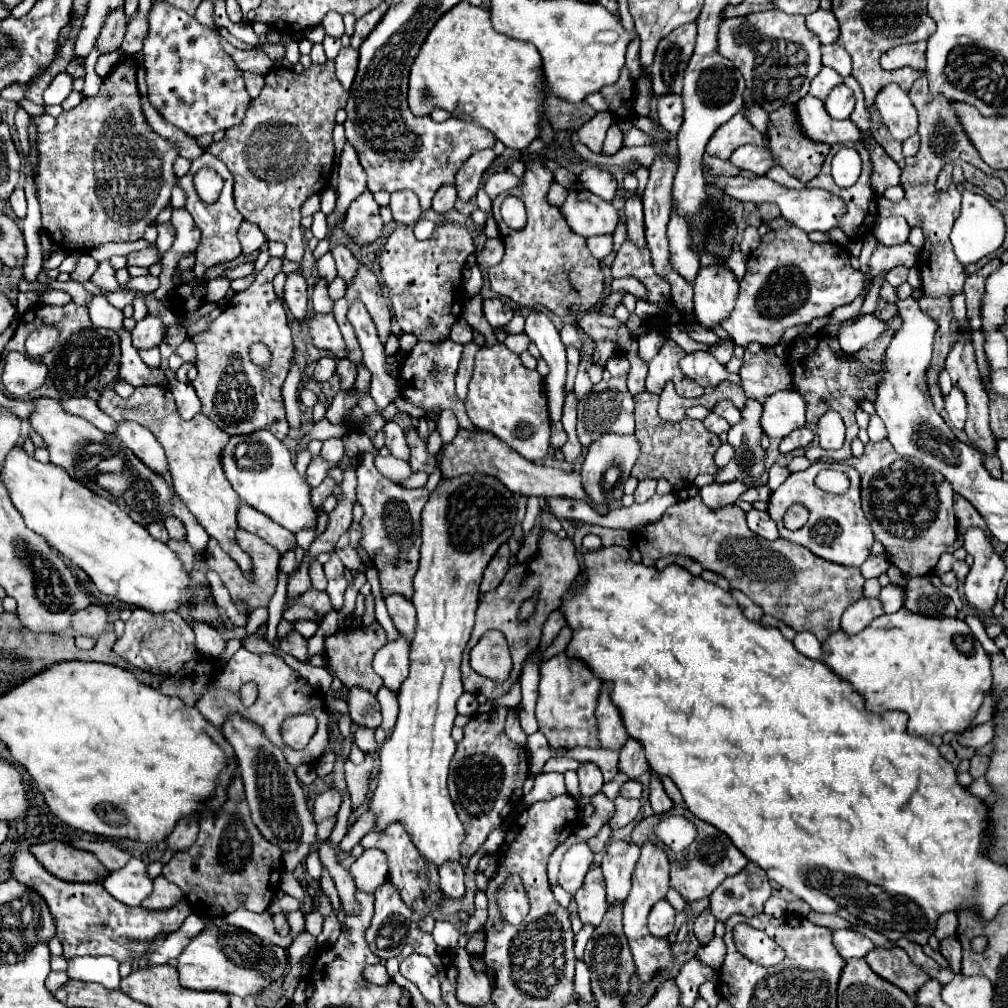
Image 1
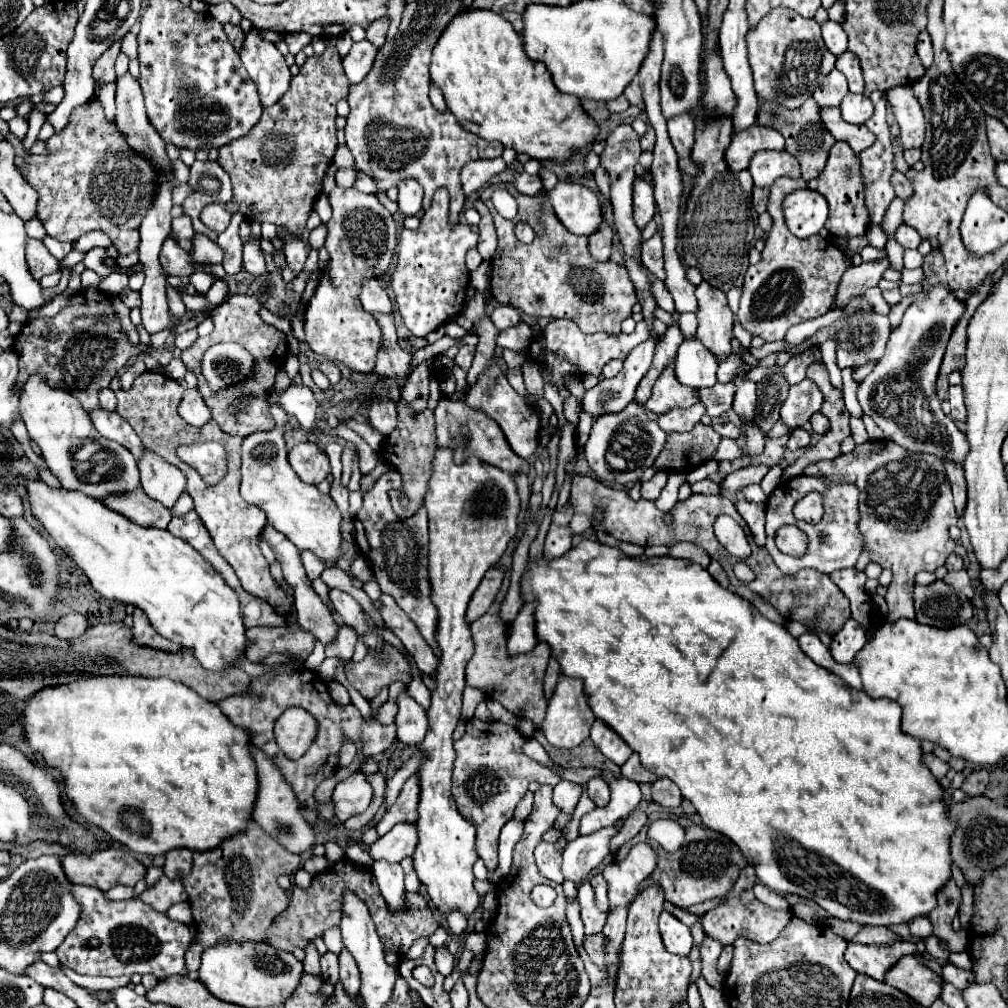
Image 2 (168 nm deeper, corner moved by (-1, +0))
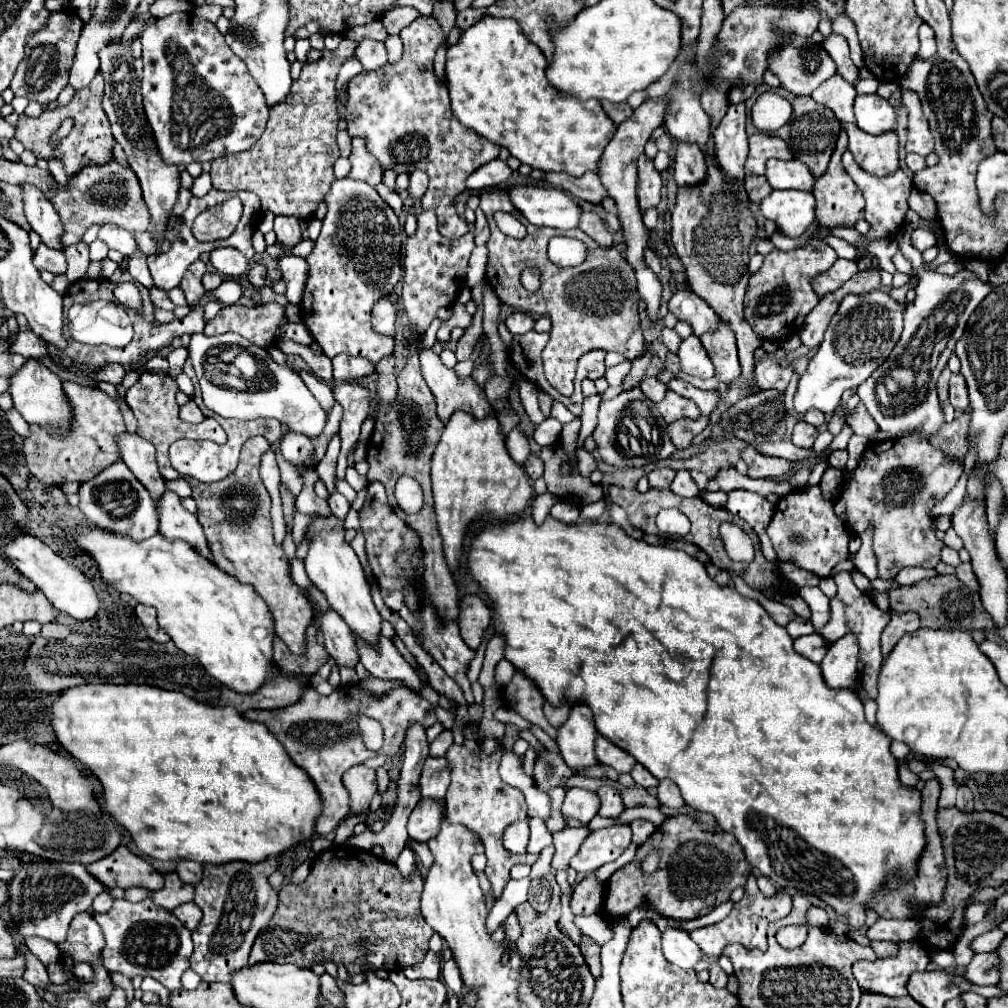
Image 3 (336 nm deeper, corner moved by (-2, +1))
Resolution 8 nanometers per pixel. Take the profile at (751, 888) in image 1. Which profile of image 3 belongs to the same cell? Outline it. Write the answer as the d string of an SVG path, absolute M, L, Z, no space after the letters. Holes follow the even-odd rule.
M750 874L746 884L744 884L744 898L738 904L734 904L732 912L724 920L716 922L716 924L692 930L690 938L702 948L704 954L714 956L714 958L718 958L722 954L722 950L728 944L734 944L734 942L738 942L738 944L742 944L746 948L766 950L766 932L768 932L770 922L786 918L790 914L790 908L792 908L792 896L788 892L778 892L774 898L764 898L760 894L758 886L756 886L756 876Z

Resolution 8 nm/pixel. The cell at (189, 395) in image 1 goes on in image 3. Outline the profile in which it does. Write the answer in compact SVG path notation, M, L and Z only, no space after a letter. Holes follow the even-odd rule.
M190 400L190 402L186 402L186 404L180 408L180 418L182 418L184 422L198 424L198 422L204 420L204 414L202 414L202 410L198 408L198 404L196 404L194 400Z

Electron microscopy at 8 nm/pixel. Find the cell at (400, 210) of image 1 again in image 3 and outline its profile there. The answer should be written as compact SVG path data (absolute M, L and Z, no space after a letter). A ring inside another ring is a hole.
M414 170L414 172L410 174L408 194L410 194L414 200L420 200L420 198L424 196L426 188L428 188L428 176L426 176L426 172L422 172L422 170Z

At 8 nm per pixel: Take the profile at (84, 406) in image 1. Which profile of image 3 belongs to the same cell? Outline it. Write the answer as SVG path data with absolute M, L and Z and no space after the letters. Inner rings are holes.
M122 432L122 436L118 436L118 450L126 466L146 486L152 498L158 500L164 492L164 478L158 472L154 446L138 434Z

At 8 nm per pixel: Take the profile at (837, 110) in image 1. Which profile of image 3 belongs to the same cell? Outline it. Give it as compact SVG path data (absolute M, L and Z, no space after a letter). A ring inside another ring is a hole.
M878 94L856 96L854 116L858 128L862 128L868 134L882 134L894 130L896 124L894 108L888 104L888 100L880 98Z

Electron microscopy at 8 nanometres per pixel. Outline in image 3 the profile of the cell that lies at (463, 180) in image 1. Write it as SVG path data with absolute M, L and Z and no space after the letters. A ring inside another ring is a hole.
M496 158L490 164L484 164L482 168L474 170L466 178L466 188L468 190L488 190L488 188L504 184L510 178L510 174L512 174L510 166L502 162L500 158Z

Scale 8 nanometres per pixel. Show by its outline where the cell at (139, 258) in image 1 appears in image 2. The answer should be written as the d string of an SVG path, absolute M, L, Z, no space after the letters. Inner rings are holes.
M169 237L161 249L161 265L167 275L181 277L183 287L189 285L189 277L193 275L193 259Z

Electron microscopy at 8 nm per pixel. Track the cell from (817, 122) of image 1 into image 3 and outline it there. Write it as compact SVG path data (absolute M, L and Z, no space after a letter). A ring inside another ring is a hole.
M844 122L842 126L850 138L850 152L864 170L876 176L886 176L898 168L898 136L894 132L870 136L856 124Z

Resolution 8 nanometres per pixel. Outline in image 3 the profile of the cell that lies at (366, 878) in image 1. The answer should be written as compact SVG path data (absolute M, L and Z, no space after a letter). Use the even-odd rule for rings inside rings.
M422 800L408 818L408 836L416 842L428 842L438 834L442 820L442 800Z

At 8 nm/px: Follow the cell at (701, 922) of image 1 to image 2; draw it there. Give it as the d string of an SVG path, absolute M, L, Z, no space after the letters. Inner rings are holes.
M703 939L703 945L701 945L701 963L703 963L701 975L715 989L721 989L723 987L723 977L717 973L717 959L721 955L721 949L723 947L717 947L715 941Z

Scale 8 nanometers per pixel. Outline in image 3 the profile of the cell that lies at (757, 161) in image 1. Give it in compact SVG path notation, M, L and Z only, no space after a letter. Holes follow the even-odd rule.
M770 158L766 164L766 180L772 188L780 190L812 190L814 176L798 160L776 160Z

